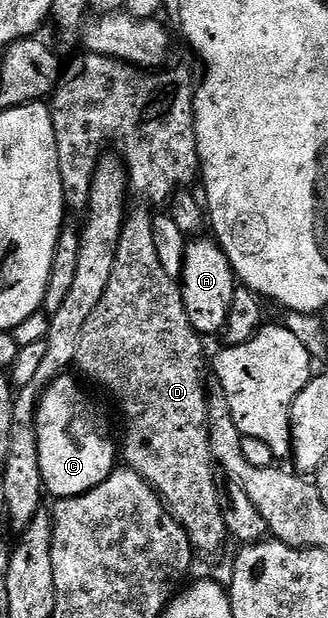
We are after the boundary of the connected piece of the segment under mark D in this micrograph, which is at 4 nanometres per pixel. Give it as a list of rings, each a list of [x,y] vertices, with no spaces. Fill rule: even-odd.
[[[139,206],[126,214],[123,233],[116,247],[115,269],[111,269],[107,293],[103,293],[99,305],[95,305],[95,313],[91,313],[87,325],[83,325],[79,349],[75,352],[75,367],[117,402],[125,418],[125,436],[119,439],[124,466],[139,473],[153,486],[169,514],[187,533],[194,552],[206,551],[213,555],[227,543],[227,532],[223,509],[219,509],[219,471],[209,444],[207,359],[205,363],[205,347],[201,344],[204,342],[187,317],[180,282],[167,277],[157,256],[154,214],[150,213],[150,208]]]

